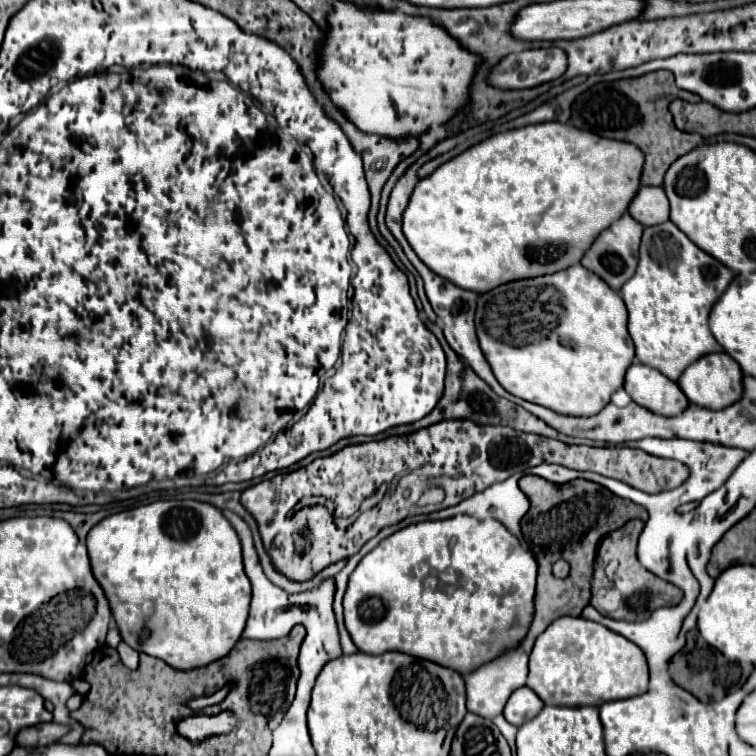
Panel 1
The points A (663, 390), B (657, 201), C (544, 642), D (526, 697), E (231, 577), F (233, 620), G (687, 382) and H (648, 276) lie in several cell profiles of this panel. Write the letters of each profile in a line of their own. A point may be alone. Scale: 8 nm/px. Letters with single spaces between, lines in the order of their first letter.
A
B
C
D
E F
G
H

